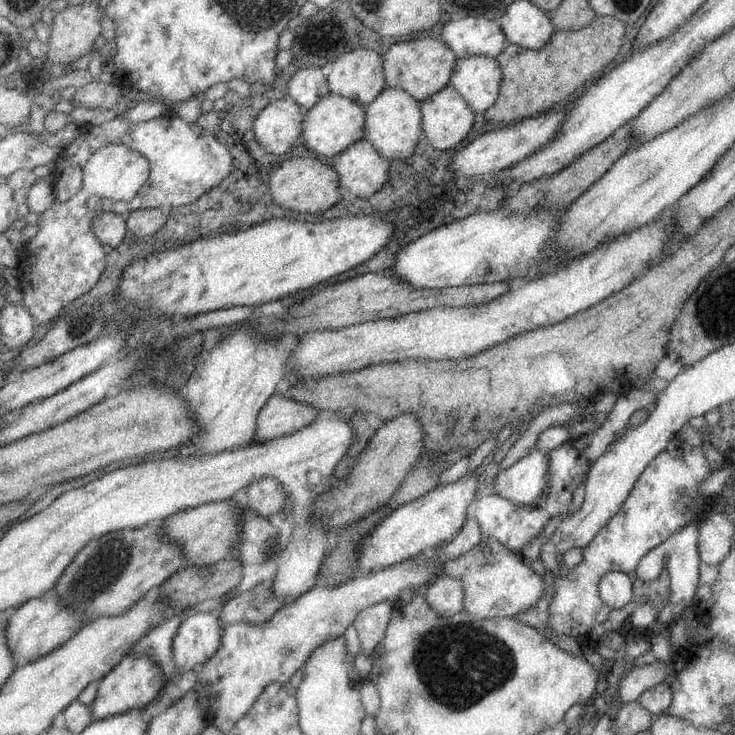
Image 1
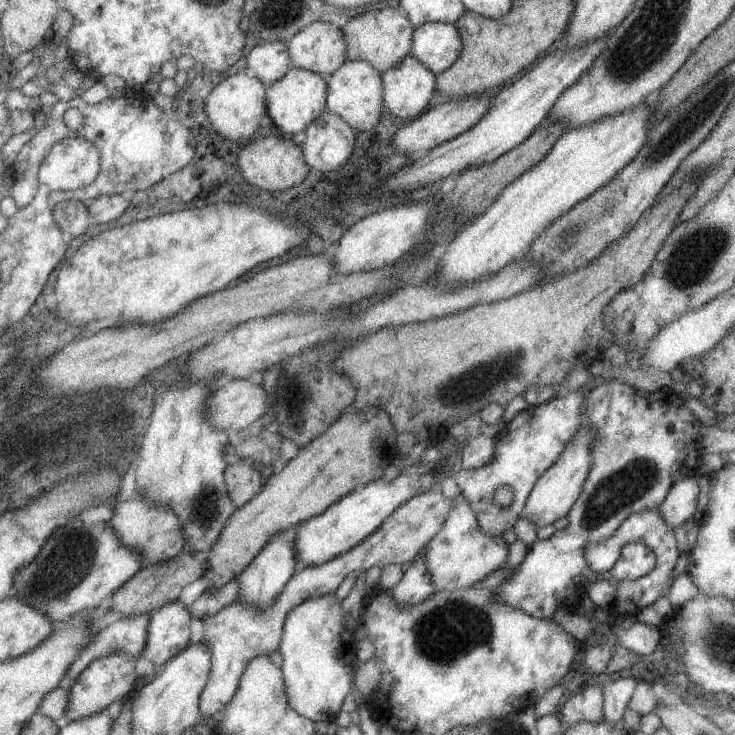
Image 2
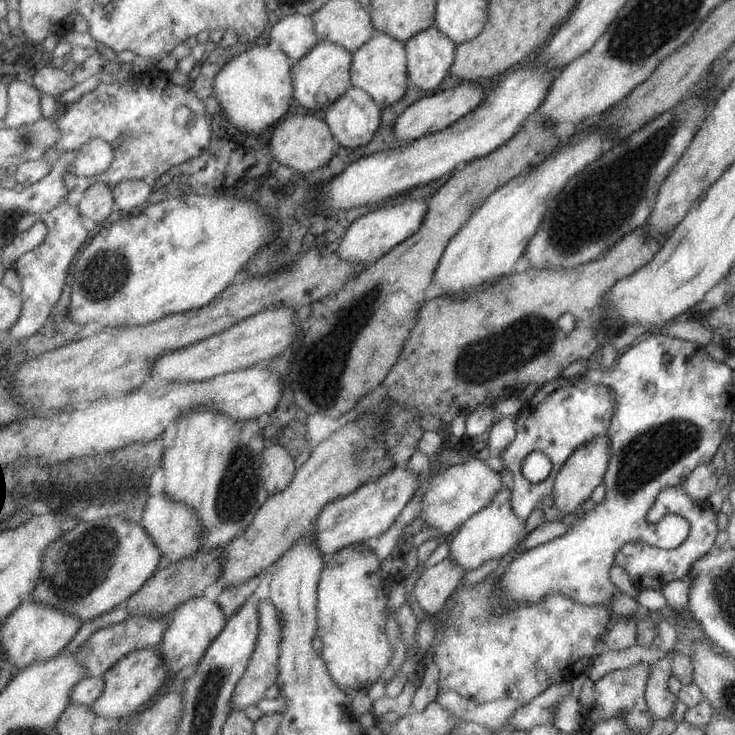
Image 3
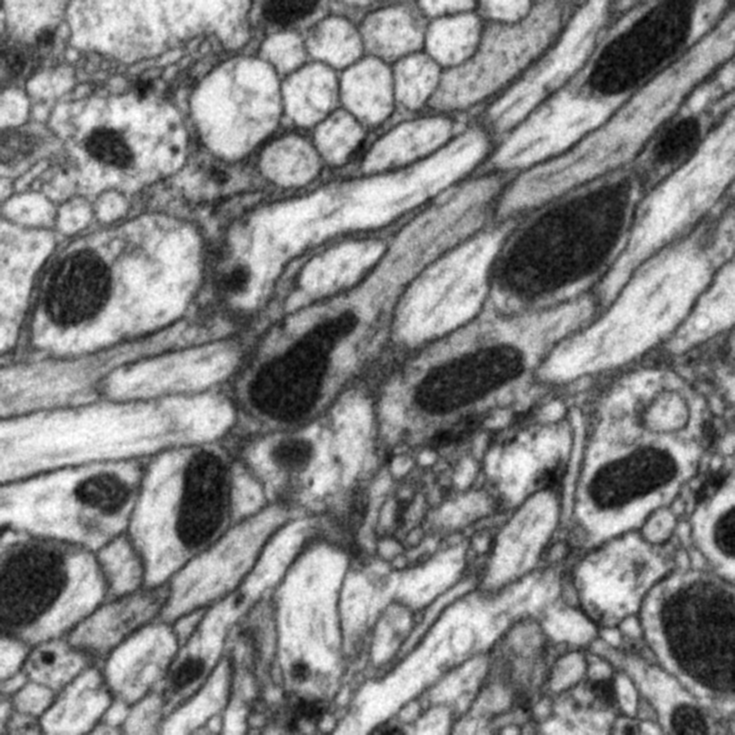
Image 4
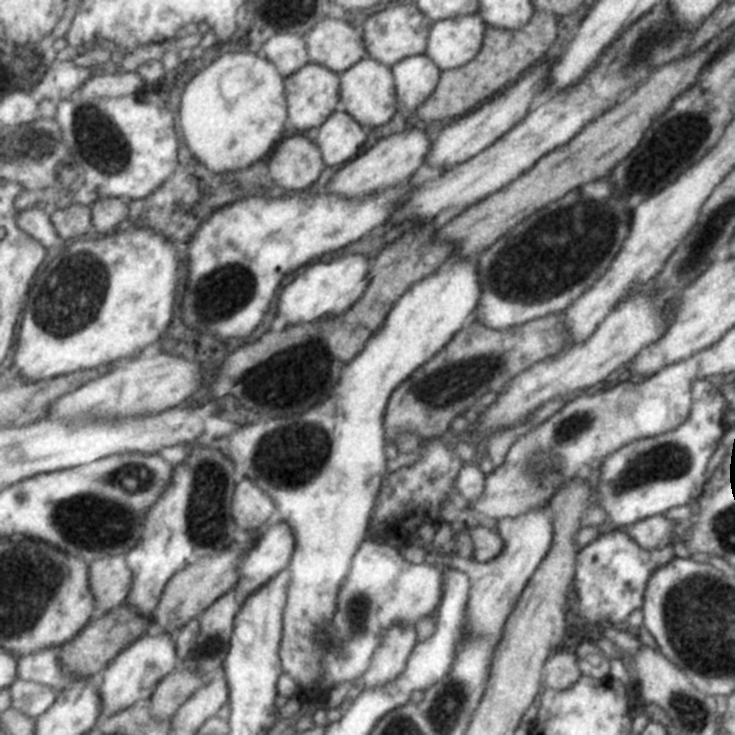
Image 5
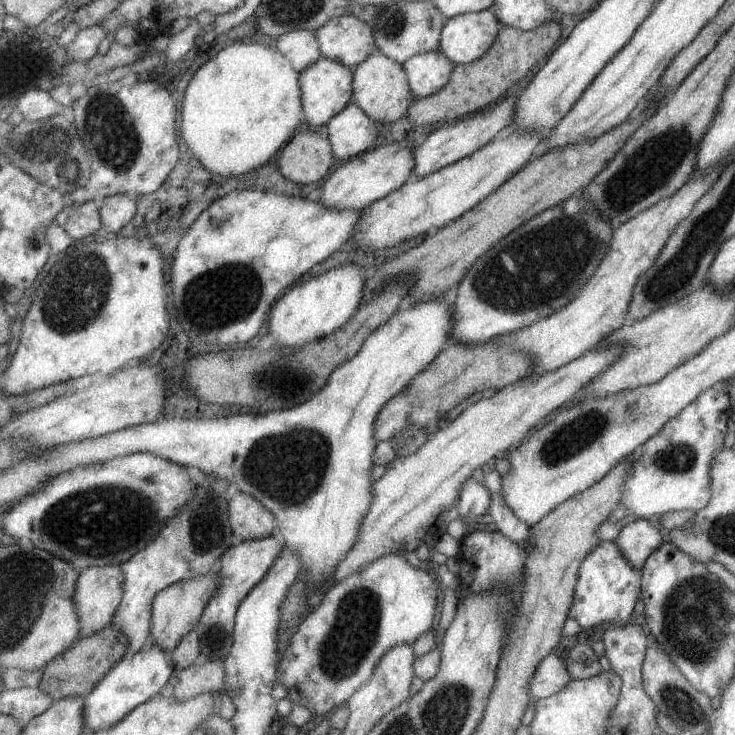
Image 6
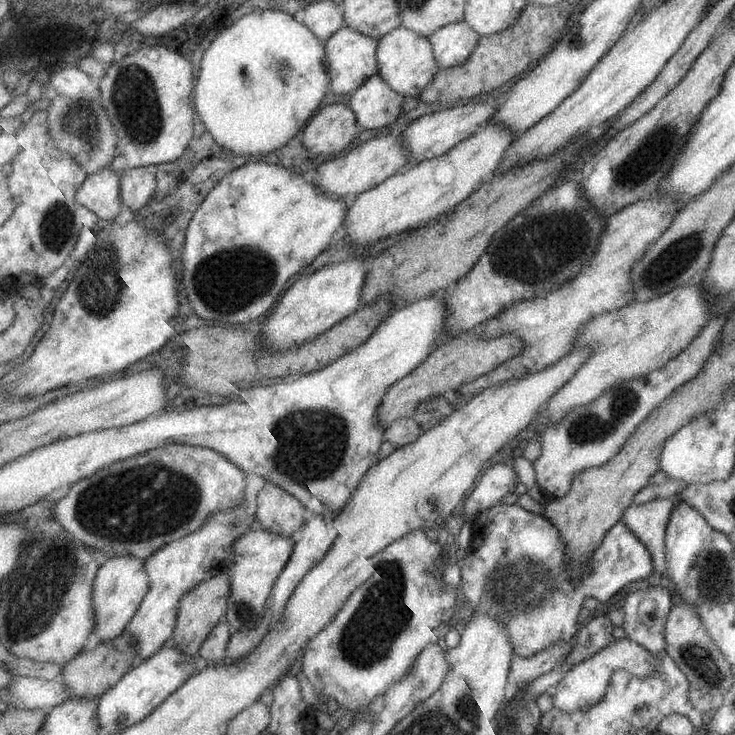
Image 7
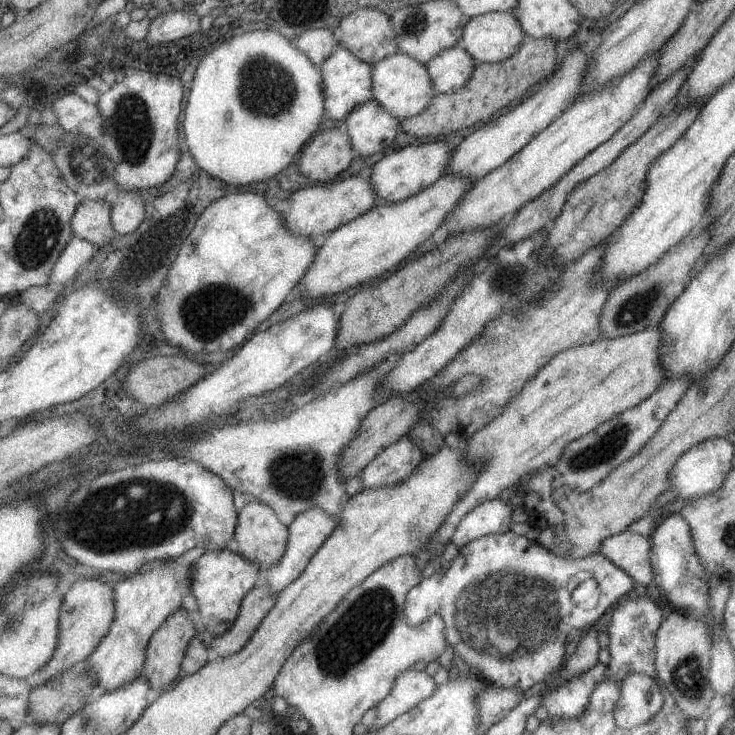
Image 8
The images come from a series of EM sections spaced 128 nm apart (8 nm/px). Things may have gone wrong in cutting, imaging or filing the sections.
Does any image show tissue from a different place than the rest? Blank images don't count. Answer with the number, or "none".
none

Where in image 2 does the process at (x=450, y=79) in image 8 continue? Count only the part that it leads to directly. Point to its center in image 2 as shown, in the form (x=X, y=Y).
(x=409, y=88)

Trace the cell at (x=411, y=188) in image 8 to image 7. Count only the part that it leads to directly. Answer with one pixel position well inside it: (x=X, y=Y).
(x=433, y=135)

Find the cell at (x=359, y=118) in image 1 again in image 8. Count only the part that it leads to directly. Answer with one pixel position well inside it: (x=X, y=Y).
(x=349, y=82)

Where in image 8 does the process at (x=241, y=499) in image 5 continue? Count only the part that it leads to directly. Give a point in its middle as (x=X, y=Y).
(x=262, y=538)

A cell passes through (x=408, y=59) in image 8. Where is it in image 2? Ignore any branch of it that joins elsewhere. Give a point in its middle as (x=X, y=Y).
(x=356, y=91)

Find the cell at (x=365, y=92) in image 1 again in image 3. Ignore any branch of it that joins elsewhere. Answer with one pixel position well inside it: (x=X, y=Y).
(x=344, y=21)

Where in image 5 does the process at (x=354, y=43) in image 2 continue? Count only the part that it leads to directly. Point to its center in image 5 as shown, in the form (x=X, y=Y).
(x=403, y=32)

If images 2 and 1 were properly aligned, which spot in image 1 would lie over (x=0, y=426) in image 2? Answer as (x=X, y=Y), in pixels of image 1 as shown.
(x=27, y=435)

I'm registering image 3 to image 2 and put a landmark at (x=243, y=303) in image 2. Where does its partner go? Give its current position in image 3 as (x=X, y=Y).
(x=269, y=285)

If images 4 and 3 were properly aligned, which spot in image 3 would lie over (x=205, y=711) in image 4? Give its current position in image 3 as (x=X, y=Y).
(x=246, y=694)

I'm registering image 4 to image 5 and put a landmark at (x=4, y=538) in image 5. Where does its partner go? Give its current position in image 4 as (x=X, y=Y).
(x=0, y=542)

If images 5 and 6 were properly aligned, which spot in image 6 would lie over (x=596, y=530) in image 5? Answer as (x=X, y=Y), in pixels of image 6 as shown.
(x=591, y=534)

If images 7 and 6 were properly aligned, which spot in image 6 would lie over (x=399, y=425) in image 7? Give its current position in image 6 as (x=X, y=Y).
(x=383, y=452)

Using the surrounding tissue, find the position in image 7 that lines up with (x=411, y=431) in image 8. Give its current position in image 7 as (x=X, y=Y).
(x=427, y=404)

